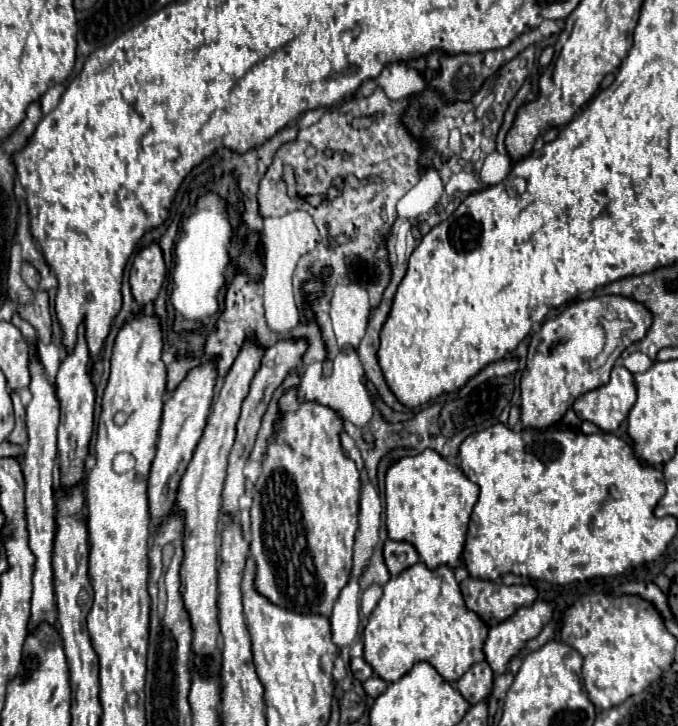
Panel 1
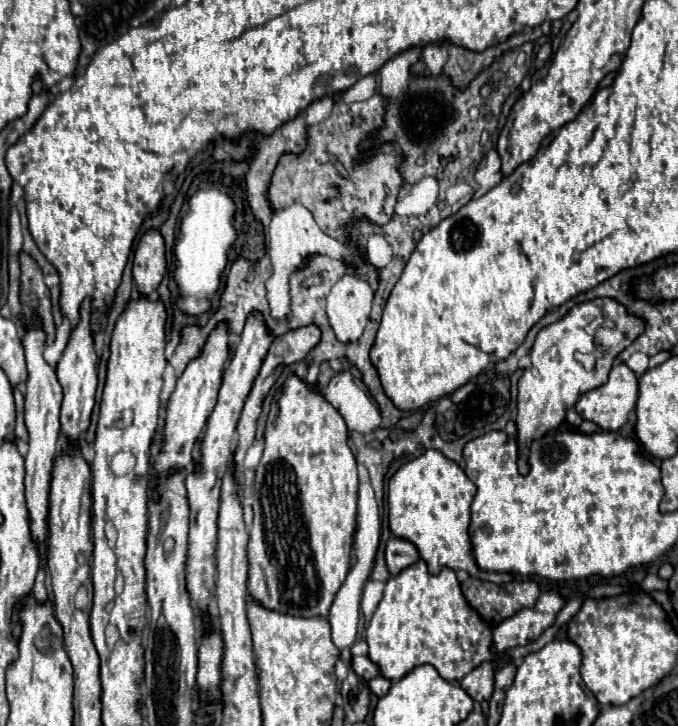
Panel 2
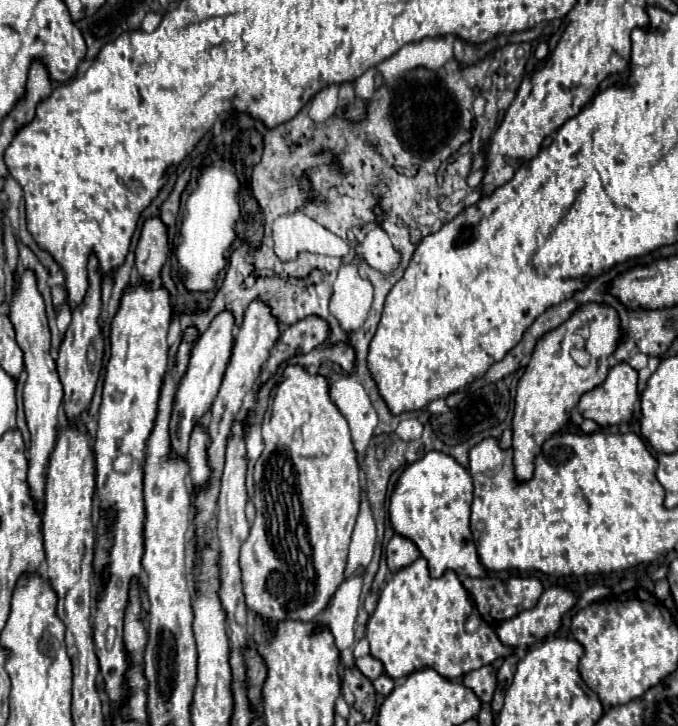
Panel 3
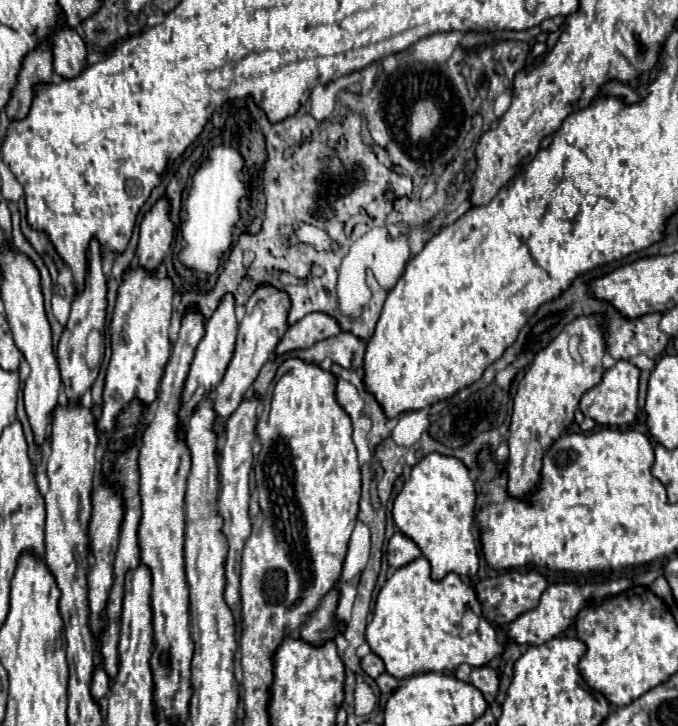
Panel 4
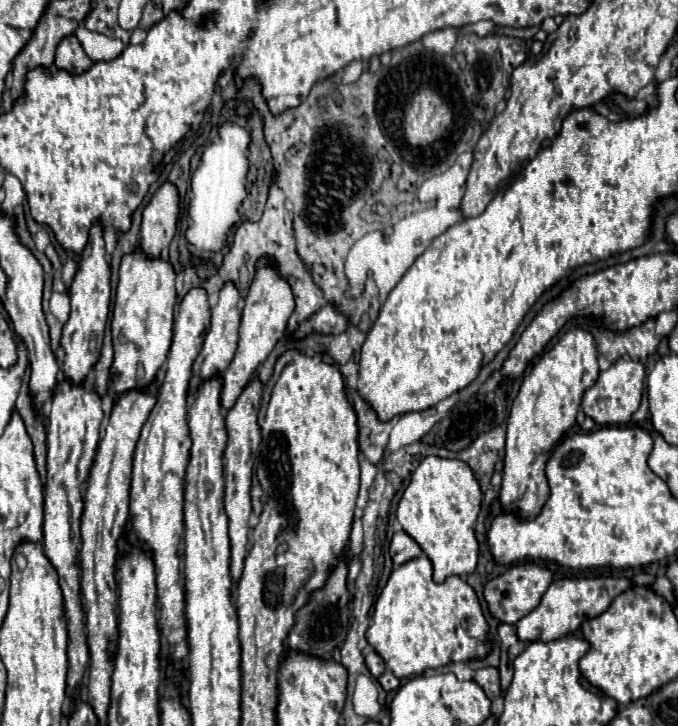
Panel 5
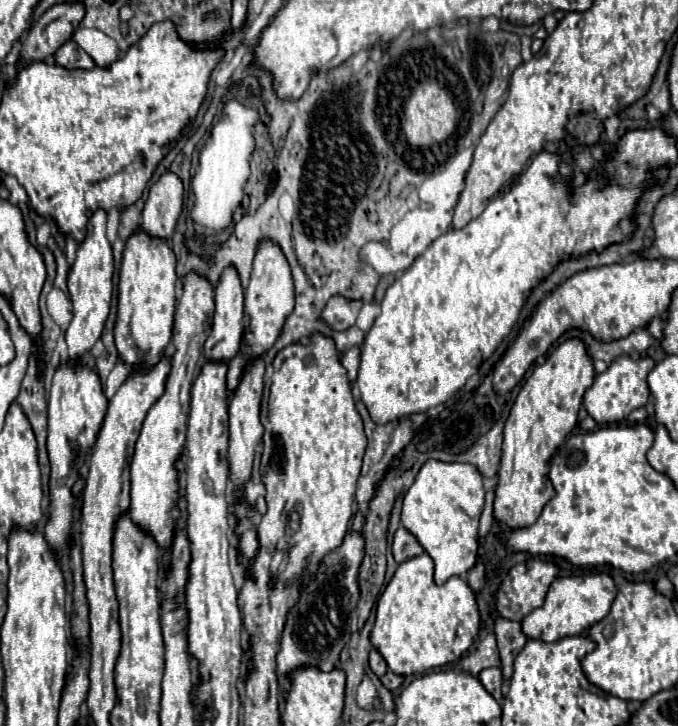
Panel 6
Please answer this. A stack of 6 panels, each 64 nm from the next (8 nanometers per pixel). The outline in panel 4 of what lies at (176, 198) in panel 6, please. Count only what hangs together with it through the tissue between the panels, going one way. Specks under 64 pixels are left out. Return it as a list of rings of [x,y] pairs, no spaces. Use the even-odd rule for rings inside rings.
[[[162,198],[154,208],[144,216],[140,224],[140,242],[138,242],[138,264],[148,270],[156,270],[170,250],[172,242],[172,222],[168,218],[168,200]]]

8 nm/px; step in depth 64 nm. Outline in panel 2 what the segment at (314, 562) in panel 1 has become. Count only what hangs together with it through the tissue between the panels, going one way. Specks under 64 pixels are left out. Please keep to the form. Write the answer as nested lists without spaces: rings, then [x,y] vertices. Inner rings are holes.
[[[290,376],[278,398],[278,416],[266,428],[266,448],[256,470],[254,524],[248,542],[248,592],[262,606],[292,616],[328,616],[336,588],[350,570],[352,538],[356,530],[358,470],[346,444],[348,428],[338,410],[300,378]]]

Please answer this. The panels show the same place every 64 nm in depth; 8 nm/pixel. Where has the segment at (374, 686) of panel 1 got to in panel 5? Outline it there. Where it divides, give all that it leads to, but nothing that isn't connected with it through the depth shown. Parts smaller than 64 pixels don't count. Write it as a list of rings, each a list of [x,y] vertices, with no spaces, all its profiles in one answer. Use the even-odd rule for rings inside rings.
[[[386,670],[386,672],[378,678],[378,682],[380,682],[380,686],[382,686],[386,692],[392,692],[392,690],[396,690],[396,688],[400,686],[400,680],[398,680],[390,670]]]

